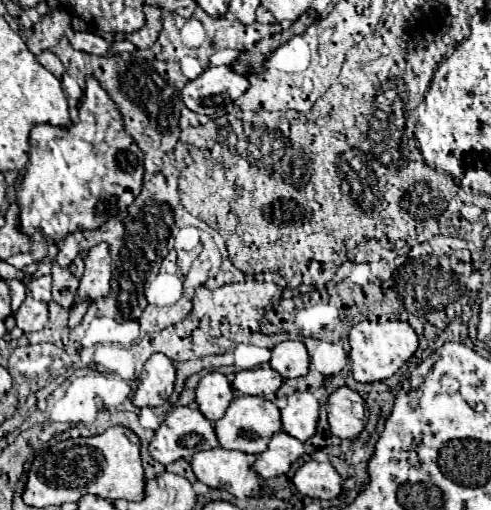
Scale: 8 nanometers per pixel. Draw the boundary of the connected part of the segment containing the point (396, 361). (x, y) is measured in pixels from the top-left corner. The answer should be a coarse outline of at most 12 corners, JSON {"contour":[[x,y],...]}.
{"contour":[[409,322],[355,324],[357,382],[393,376],[417,350]]}

